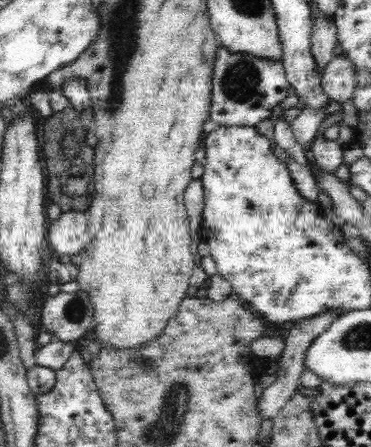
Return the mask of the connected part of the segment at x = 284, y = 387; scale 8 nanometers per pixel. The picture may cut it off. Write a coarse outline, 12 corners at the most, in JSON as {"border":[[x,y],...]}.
{"border":[[336,312],[296,322],[283,339],[279,379],[257,397],[273,420],[297,392],[310,343]]}

